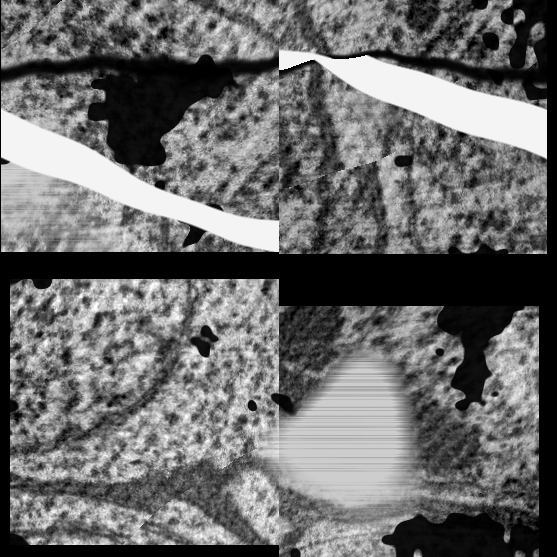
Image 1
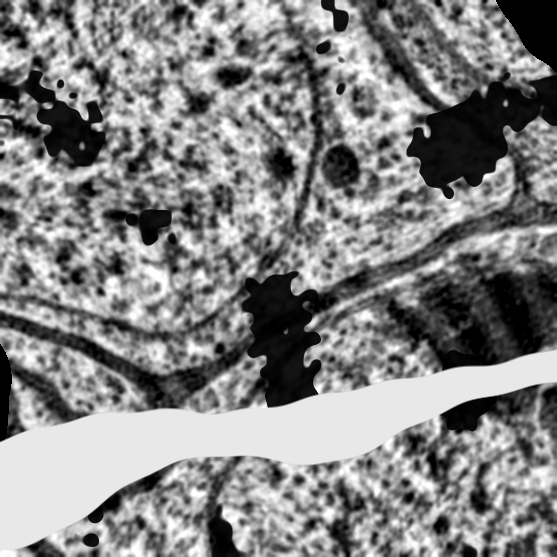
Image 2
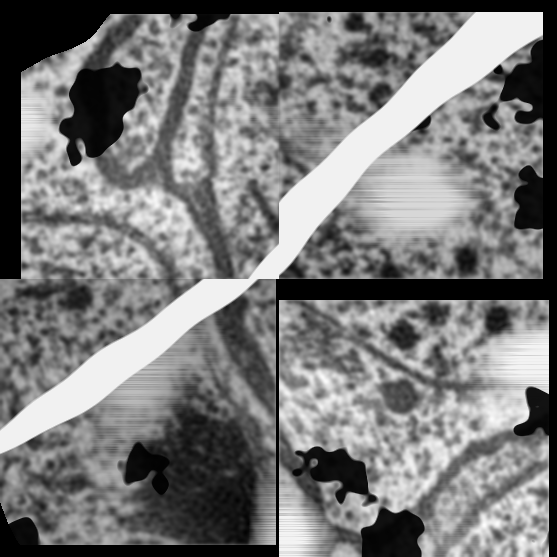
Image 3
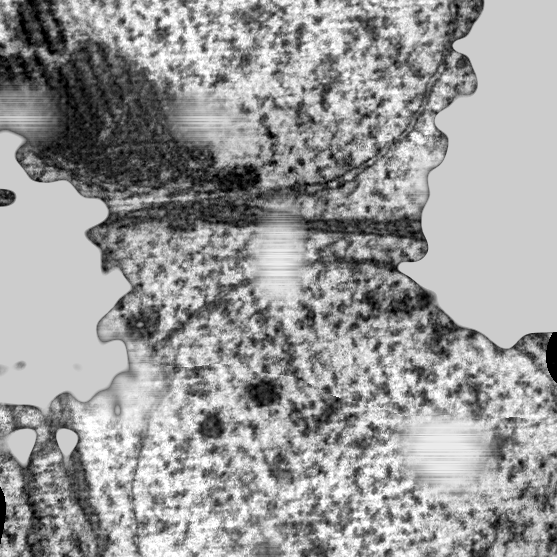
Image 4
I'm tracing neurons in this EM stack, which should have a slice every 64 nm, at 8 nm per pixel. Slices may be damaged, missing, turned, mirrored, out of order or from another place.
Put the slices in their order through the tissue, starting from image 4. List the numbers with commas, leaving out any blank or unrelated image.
4, 1, 2, 3

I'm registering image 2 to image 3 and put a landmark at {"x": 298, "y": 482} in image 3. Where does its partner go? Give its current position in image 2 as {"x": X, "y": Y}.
{"x": 458, "y": 244}

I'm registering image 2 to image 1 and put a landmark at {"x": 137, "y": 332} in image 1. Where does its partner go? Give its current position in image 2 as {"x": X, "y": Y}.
{"x": 250, "y": 536}

